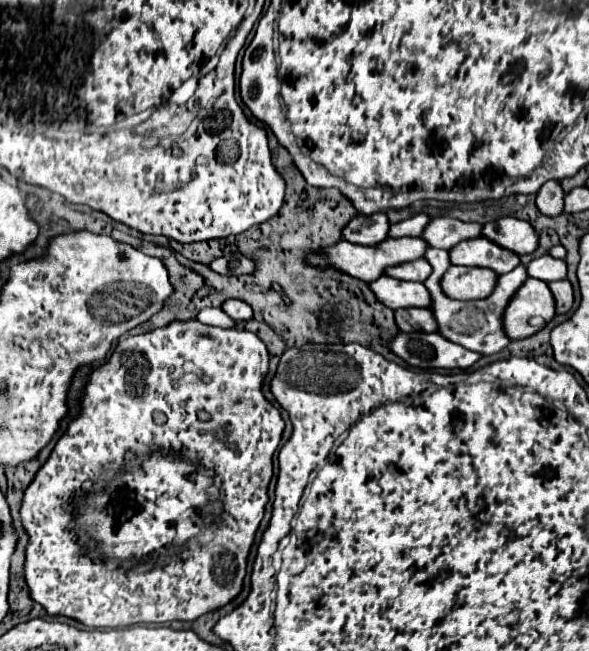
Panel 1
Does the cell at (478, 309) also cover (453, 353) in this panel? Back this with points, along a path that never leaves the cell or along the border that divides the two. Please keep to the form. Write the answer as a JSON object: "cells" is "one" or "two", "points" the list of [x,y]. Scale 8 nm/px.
{"cells":"two","points":[[438,331],[448,341],[460,344],[463,348],[467,348],[467,350],[479,352],[482,356]]}

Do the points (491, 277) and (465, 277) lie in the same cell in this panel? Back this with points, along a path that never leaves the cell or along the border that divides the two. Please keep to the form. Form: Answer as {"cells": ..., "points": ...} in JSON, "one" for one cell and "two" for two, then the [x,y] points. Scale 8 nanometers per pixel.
{"cells":"one","points":[[478,278]]}

